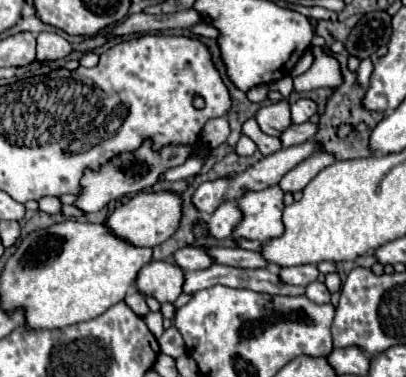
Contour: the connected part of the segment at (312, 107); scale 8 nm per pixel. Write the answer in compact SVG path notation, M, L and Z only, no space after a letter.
M300 98L298 102L292 104L292 122L294 124L302 124L306 122L310 116L314 116L318 112L318 104L310 98Z

